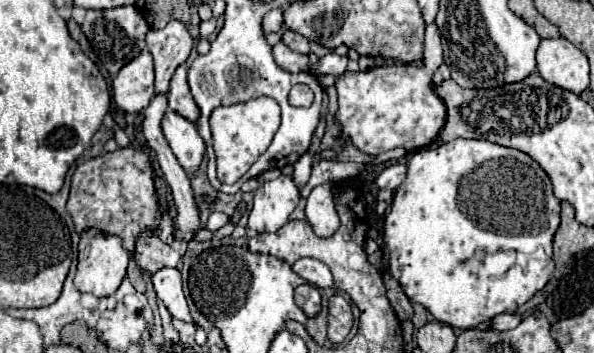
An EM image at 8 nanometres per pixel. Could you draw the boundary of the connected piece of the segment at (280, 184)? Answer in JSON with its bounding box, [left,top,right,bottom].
[249,174,301,232]

